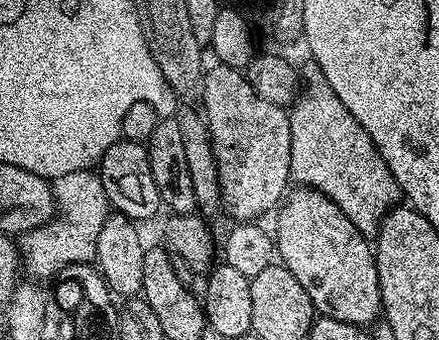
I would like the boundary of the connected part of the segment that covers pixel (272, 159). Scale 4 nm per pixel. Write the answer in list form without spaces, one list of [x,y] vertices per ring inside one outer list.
[[[216,66],[204,73],[200,103],[205,103],[203,119],[209,130],[213,161],[217,164],[217,184],[221,188],[220,207],[226,208],[237,222],[253,222],[264,212],[272,213],[280,205],[291,184],[291,126],[289,113],[280,104],[267,102],[250,86],[238,69]]]

